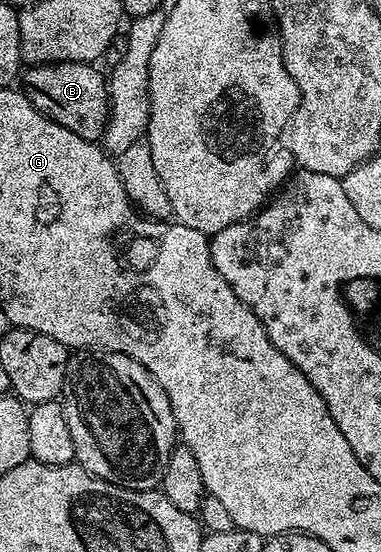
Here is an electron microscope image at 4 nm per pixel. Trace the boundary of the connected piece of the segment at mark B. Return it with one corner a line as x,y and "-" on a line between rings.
46,62
32,64
23,71
23,93
40,114
54,120
62,128
82,136
82,140
99,143
108,126
108,84
99,65
90,62

